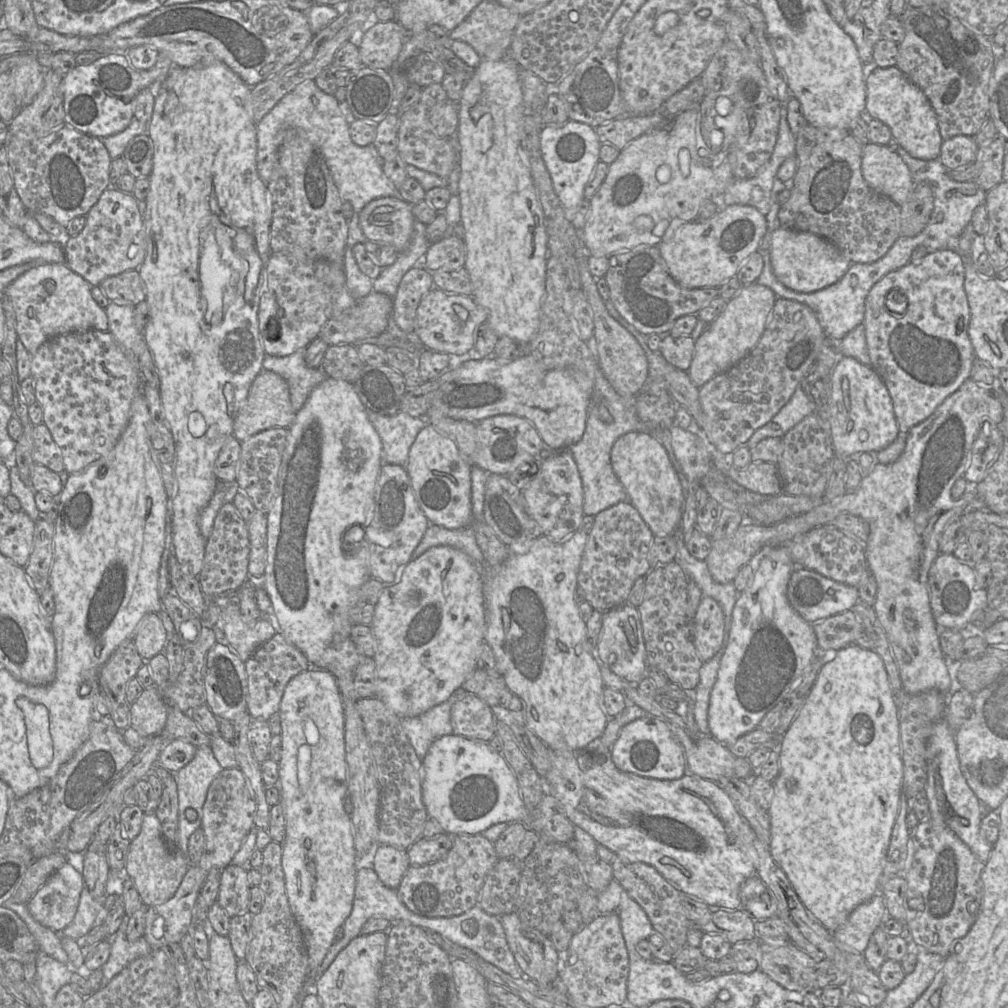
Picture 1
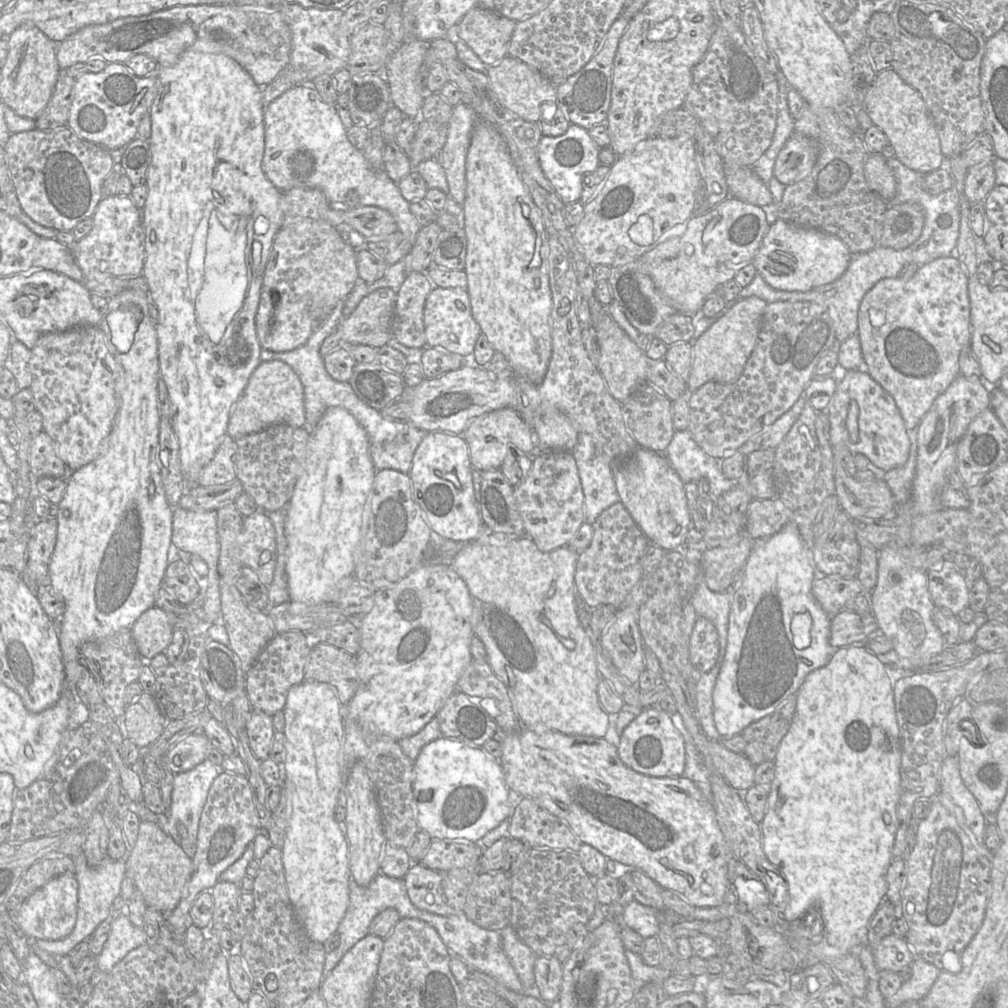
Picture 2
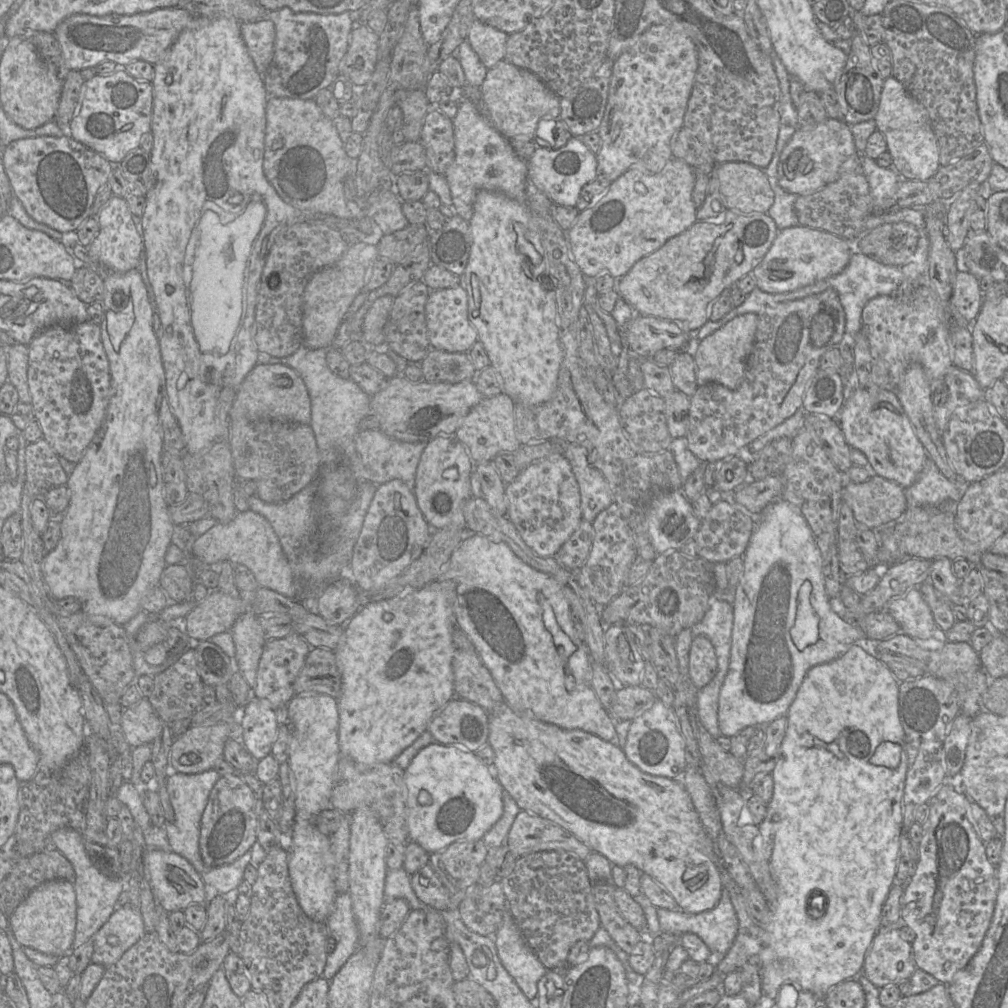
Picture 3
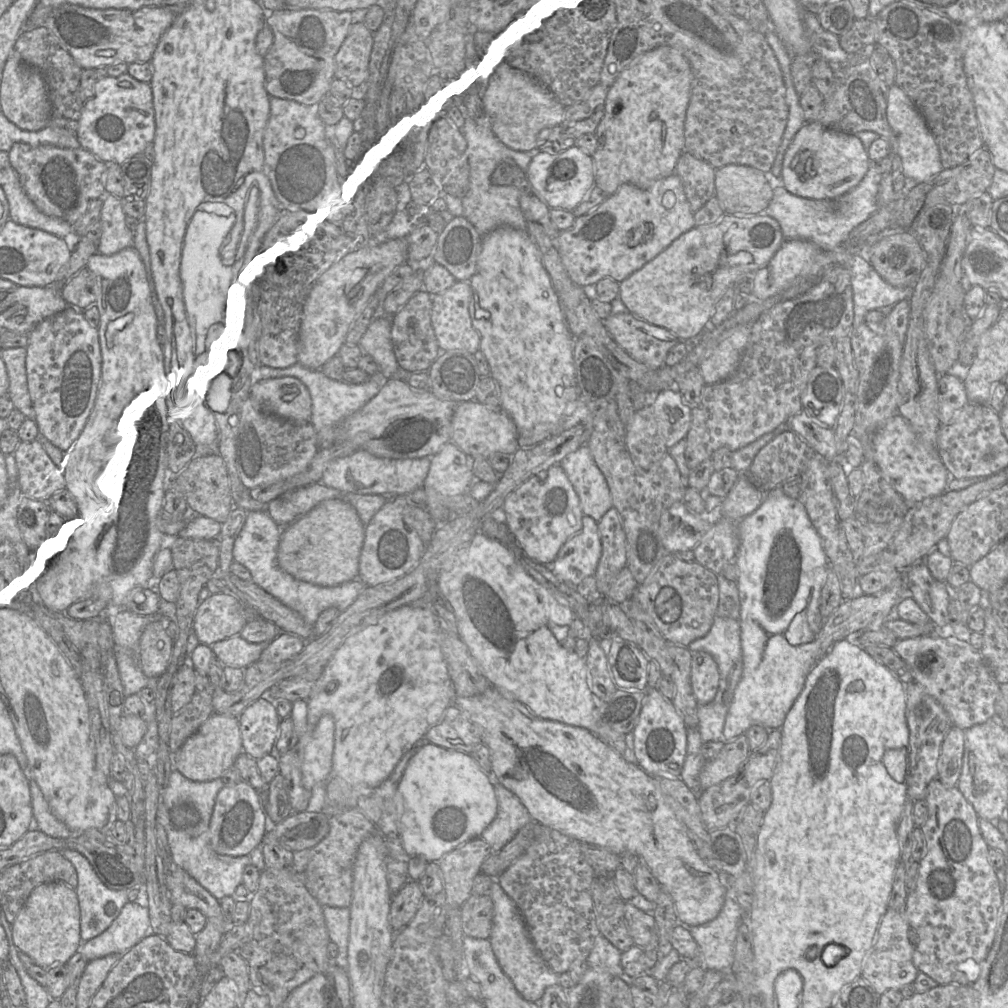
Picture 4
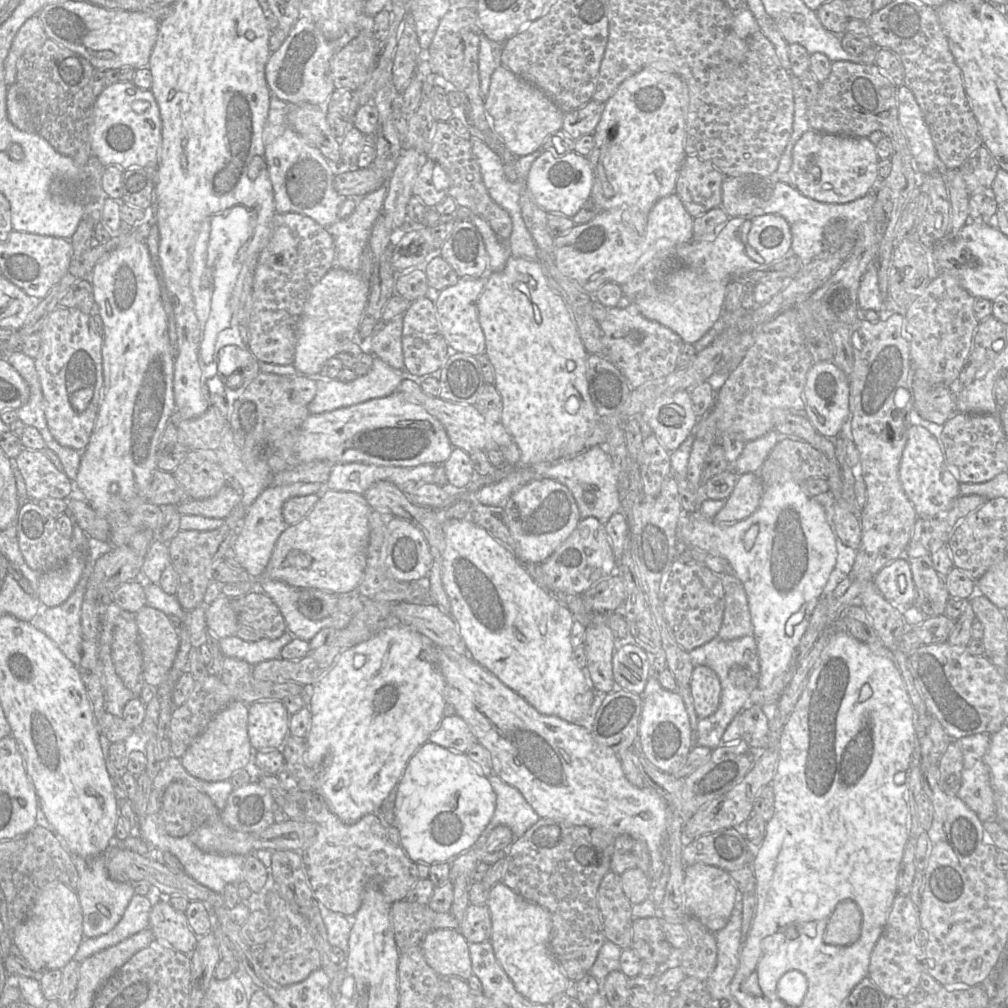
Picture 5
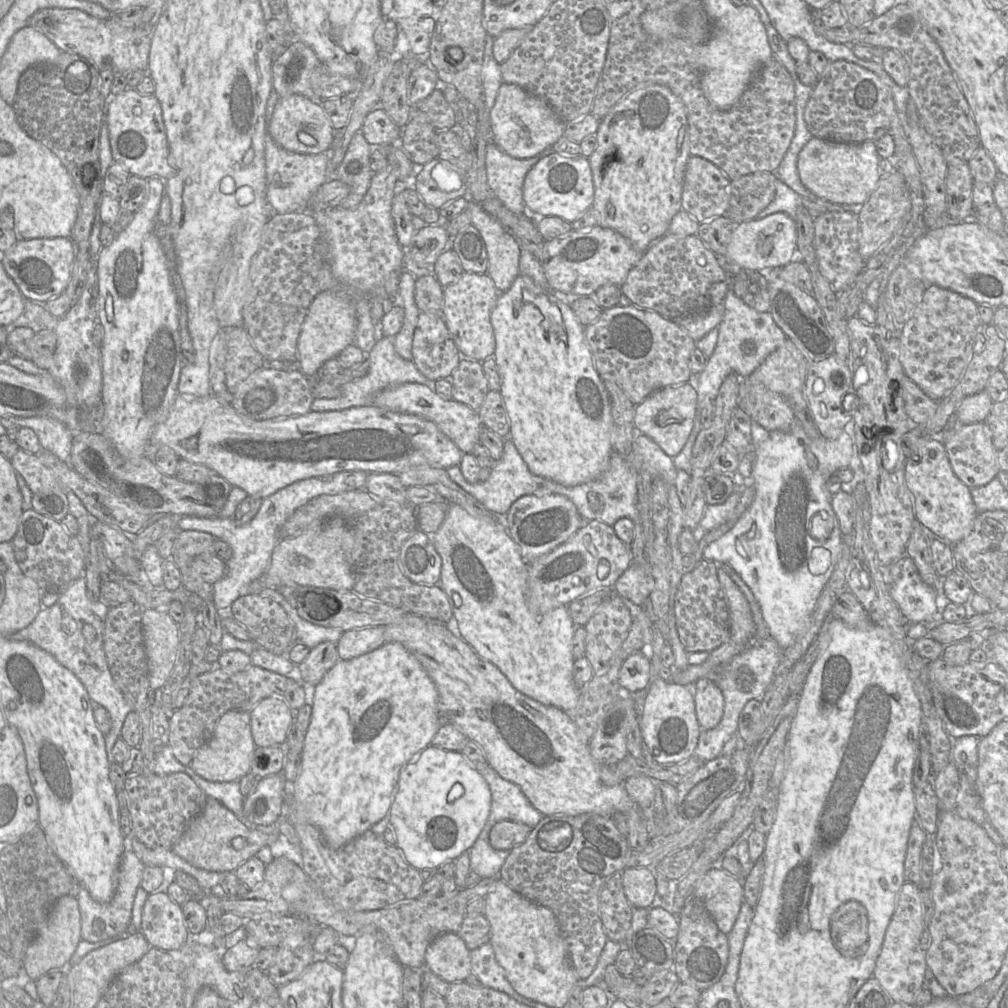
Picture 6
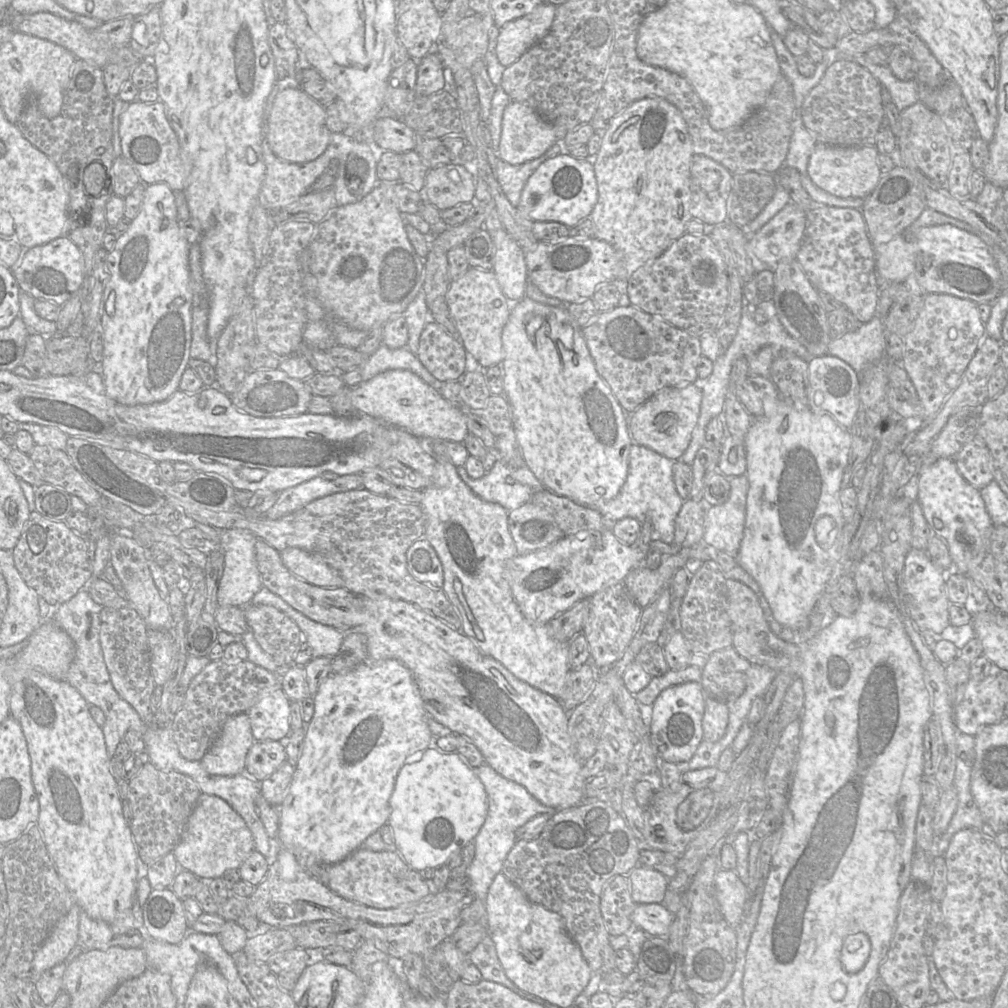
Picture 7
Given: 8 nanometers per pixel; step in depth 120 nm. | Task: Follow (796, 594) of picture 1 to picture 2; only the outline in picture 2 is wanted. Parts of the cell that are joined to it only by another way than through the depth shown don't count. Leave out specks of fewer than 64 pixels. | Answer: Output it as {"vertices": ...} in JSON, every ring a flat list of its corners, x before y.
{"vertices":[[817,573,812,585,814,598,829,615,843,610,848,600,862,593,863,587,857,577,844,578]]}

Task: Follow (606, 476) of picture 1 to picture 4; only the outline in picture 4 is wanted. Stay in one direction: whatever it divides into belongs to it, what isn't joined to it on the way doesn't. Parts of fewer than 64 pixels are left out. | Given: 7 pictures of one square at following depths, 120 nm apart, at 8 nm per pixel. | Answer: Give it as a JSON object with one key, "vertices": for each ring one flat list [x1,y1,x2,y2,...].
{"vertices":[[586,445,566,455,560,463,586,516,598,522,613,507,607,481]]}

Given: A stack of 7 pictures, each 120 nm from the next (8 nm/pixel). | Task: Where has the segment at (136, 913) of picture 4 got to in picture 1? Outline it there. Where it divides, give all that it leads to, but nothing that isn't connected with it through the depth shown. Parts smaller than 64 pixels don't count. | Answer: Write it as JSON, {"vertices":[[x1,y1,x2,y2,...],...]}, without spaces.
{"vertices":[[116,932,105,940,111,943,111,952,108,961,101,968,103,977,100,988,105,987,135,959,151,956,152,948,143,936,130,942,127,940,125,932]]}

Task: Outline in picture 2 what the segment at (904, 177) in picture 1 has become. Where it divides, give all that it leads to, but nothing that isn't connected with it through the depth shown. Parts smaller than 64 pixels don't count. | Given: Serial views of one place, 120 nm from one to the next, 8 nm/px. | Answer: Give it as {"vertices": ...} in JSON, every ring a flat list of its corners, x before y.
{"vertices":[[870,154,865,162,864,175,870,189,884,200,892,200,897,192,894,174,882,154]]}

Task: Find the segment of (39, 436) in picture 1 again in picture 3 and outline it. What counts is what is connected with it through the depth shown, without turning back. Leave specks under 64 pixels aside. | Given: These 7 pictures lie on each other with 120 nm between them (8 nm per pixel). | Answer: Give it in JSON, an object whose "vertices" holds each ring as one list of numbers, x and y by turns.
{"vertices":[[43,437,27,444,25,483,31,496,43,497,49,490,67,484,68,476,58,457,59,455]]}

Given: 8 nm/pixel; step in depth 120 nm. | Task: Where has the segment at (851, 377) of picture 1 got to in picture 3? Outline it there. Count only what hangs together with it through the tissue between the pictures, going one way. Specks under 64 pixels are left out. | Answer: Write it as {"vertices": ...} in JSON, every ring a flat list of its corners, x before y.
{"vertices":[[856,387,844,401,837,421,847,444,866,456,871,476,877,474,903,488,915,482,923,468,927,453,917,438,895,390]]}

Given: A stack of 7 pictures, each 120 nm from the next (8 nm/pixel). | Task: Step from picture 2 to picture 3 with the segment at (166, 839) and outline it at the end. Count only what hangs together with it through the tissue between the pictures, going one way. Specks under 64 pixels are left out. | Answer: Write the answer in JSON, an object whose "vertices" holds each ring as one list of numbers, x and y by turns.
{"vertices":[[146,847,144,866,150,873,154,897,166,912,184,911,191,904,208,904,212,892,193,865,184,857,174,852,147,849]]}

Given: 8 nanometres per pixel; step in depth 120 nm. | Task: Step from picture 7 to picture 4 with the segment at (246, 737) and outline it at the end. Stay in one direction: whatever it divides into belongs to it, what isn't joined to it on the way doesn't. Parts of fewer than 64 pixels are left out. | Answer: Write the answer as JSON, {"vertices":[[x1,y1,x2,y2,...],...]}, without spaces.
{"vertices":[[213,713,173,754,173,769,192,781,211,781,221,778,228,769,232,768,242,752,238,718]]}

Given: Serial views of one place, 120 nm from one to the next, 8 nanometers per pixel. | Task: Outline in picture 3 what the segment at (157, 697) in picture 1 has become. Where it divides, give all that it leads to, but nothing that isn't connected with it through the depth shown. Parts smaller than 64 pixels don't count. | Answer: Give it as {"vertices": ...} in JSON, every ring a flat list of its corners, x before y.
{"vertices":[[148,698,124,708,121,716,121,726,130,747,152,744,160,734,164,723,159,718]]}

